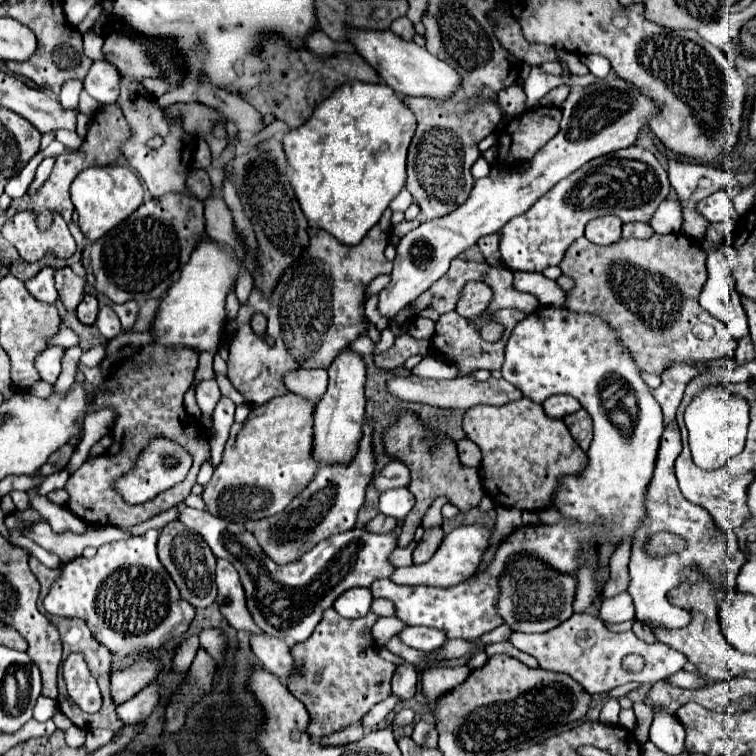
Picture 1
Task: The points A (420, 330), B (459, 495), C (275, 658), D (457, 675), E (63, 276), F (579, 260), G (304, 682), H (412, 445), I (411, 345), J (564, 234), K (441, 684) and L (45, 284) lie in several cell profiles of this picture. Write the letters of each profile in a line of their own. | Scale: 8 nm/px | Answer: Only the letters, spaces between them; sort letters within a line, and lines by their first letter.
A
B H
C
D K
E
F
G
I
J
L

